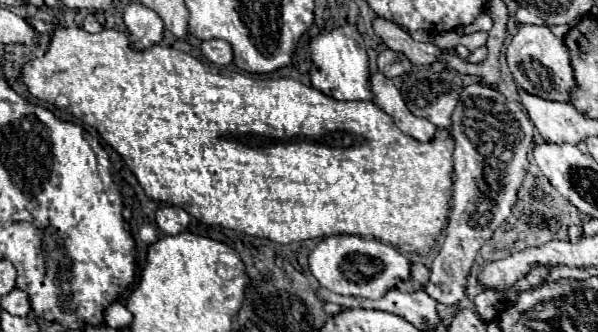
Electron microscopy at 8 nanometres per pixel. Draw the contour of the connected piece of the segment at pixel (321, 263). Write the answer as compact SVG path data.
M336 234L322 238L316 248L308 254L310 272L328 290L344 296L362 296L378 300L386 290L394 288L398 280L410 276L410 262L394 246L382 244L374 238Z

